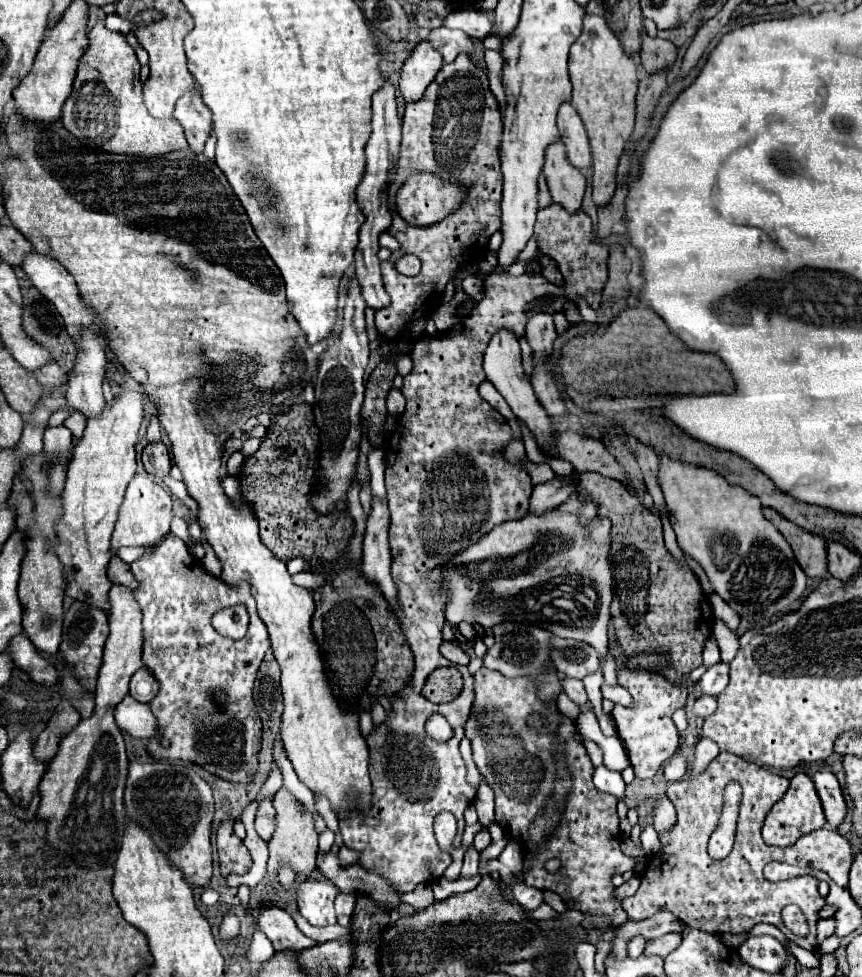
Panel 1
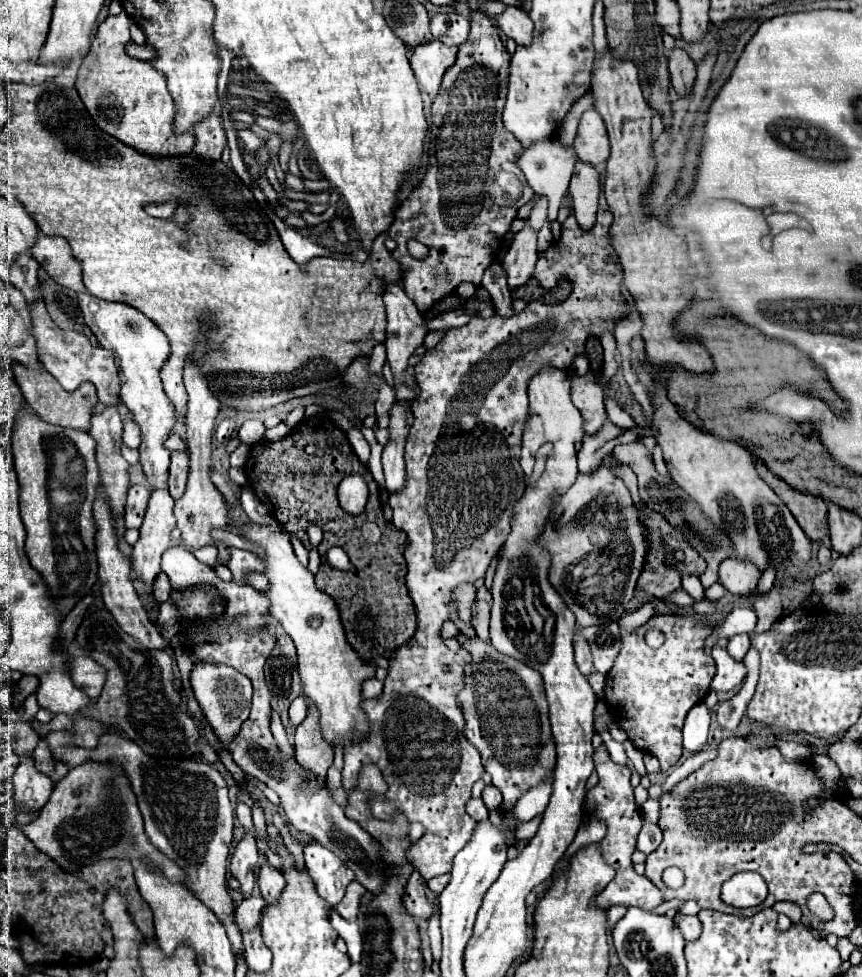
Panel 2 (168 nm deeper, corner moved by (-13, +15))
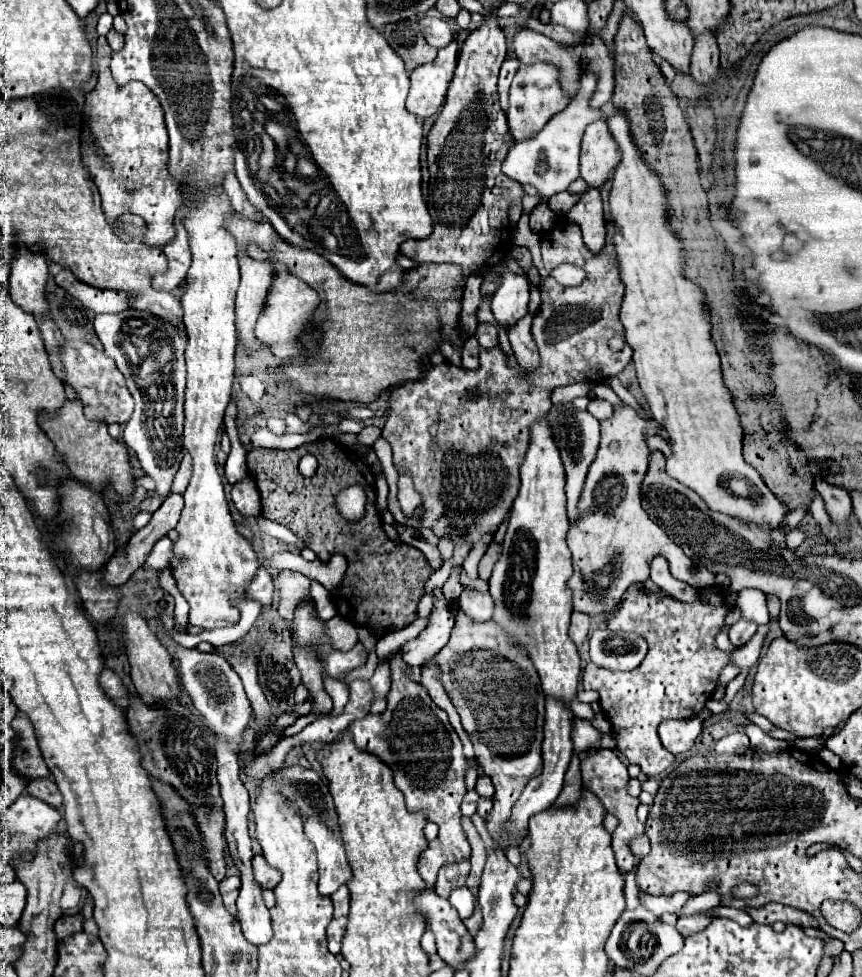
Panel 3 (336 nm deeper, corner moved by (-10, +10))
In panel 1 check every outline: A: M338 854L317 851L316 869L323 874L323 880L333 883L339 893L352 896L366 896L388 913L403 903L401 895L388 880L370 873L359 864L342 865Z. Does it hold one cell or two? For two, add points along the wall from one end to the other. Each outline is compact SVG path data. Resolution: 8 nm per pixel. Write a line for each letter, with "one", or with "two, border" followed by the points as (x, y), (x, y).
A: one

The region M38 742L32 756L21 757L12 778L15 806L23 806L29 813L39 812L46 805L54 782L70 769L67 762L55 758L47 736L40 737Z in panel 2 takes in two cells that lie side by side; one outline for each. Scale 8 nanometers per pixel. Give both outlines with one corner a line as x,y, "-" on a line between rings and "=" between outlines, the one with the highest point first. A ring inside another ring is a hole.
47,736
40,737
38,742
37,747
32,752
36,766
38,766
39,771
49,775
53,782
60,781
60,778
63,778
64,774
67,774
70,769
68,763
55,758
47,741
=
32,756
21,757
12,778
15,806
23,806
29,813
39,812
49,801
53,786
51,777
39,771

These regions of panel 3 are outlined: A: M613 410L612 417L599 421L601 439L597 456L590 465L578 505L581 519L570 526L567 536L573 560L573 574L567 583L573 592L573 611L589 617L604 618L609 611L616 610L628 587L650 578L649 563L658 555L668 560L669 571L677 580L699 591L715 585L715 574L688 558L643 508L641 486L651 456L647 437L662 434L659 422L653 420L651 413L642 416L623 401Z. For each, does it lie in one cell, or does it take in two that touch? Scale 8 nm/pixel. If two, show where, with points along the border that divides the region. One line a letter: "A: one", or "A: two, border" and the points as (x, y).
A: one

